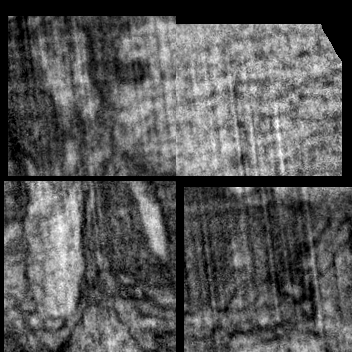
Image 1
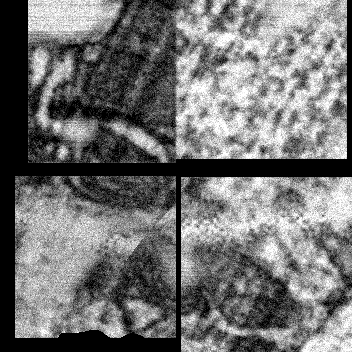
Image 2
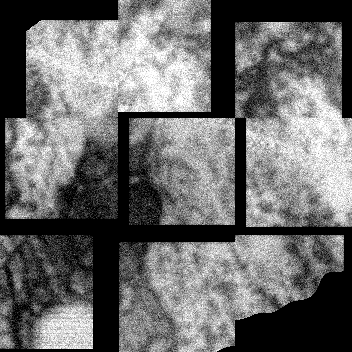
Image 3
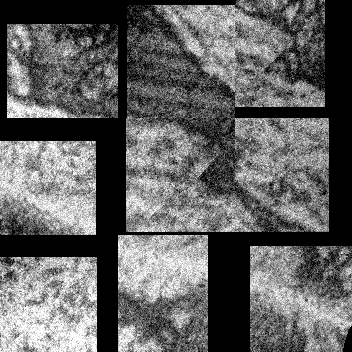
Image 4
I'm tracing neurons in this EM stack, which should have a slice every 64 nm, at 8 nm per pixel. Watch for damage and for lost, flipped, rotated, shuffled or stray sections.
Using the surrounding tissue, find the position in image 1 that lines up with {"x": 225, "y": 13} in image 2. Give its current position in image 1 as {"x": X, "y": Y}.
{"x": 291, "y": 171}

